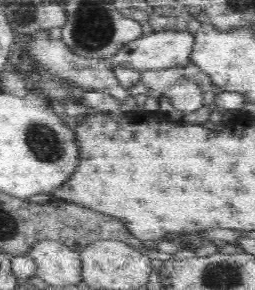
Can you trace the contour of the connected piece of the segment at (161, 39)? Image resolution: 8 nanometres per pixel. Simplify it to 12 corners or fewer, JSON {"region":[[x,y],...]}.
{"region":[[158,31],[123,45],[111,67],[183,67],[194,36]]}

